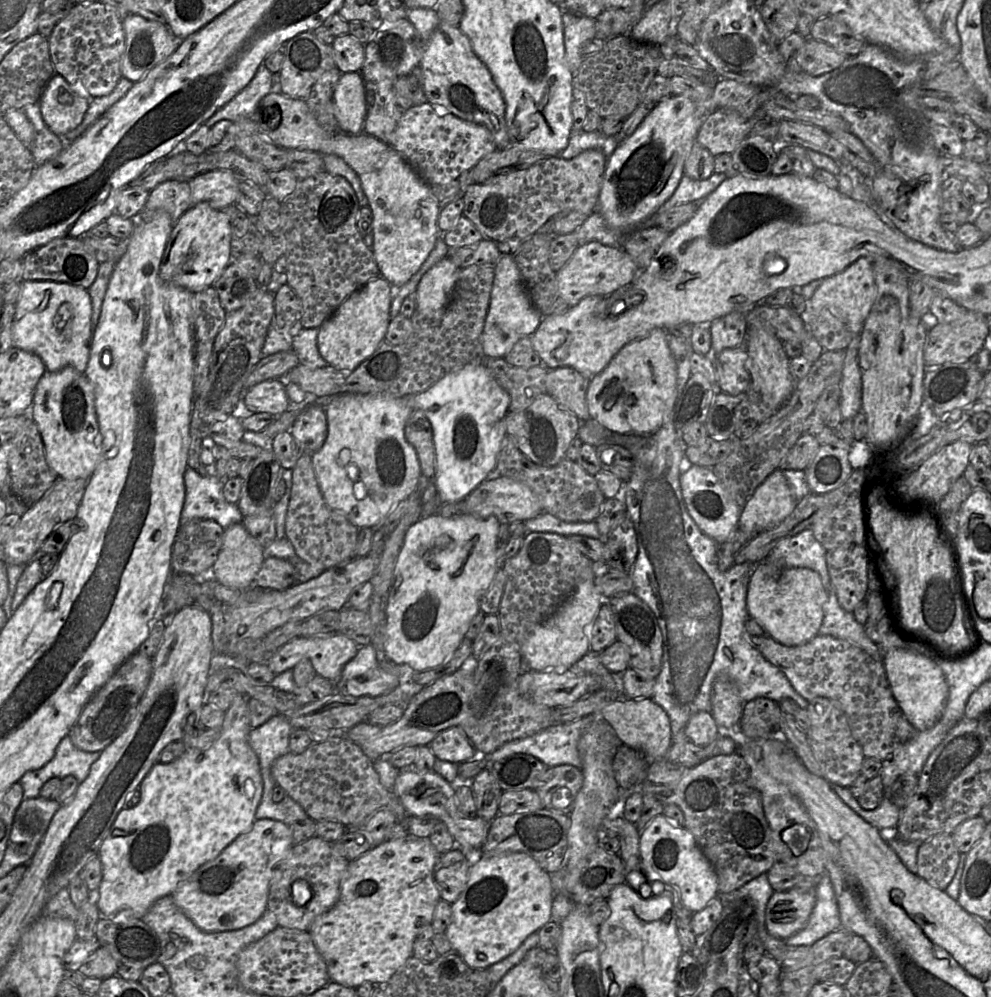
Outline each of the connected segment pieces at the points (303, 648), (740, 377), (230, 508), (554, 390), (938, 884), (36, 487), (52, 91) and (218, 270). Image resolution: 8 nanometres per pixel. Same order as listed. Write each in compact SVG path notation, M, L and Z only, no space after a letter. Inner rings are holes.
M341 633L322 637L299 636L281 646L266 664L277 675L293 669L299 661L306 658L311 661L317 674L335 685L341 677L343 667L356 656L358 650L358 644Z
M744 346L726 348L715 356L716 388L729 395L744 392L750 383Z
M191 467L184 472L185 499L180 515L180 526L193 519L217 522L223 529L242 523L243 515L236 504L227 502L223 495L223 480L217 476L204 477Z
M572 367L548 369L545 377L546 393L575 415L578 420L590 419L586 393L590 379Z
M937 835L922 843L917 855L917 875L931 886L945 890L960 859L952 835Z
M30 417L21 430L4 444L4 451L8 458L9 476L12 487L11 493L24 505L31 507L47 493L58 476L47 463L41 434L37 425Z
M58 73L48 81L39 100L43 120L60 137L79 126L89 104L90 99L79 95Z
M207 202L192 205L172 228L160 264L161 279L192 293L212 286L231 262L231 239L230 221L224 212L212 208Z

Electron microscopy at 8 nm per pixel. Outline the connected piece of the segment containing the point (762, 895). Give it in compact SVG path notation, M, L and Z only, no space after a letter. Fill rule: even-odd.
M763 873L740 889L729 894L719 894L719 896L721 896L722 900L749 897L753 904L759 927L766 926L766 907L770 897L773 895L773 892L774 890L768 880L768 874Z

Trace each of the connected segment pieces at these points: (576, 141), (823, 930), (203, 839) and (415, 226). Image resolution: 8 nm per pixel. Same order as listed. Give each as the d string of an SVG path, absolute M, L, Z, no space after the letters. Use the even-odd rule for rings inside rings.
M599 130L593 132L573 131L567 147L559 155L563 159L569 160L585 150L597 149L609 158L618 145L618 141L614 136L604 135Z
M828 873L820 878L816 887L816 897L806 926L784 940L787 946L810 947L817 940L842 928L834 887Z
M239 694L234 701L232 702L231 706L229 707L229 709L225 712L225 717L224 717L224 722L222 725L222 731L221 731L221 735L220 737L214 741L210 746L208 746L205 749L196 749L196 748L188 748L186 750L186 752L179 757L178 759L174 760L173 762L170 763L161 763L158 762L156 763L153 768L150 770L150 772L146 775L146 777L144 778L144 780L142 781L142 783L139 786L139 790L141 792L141 799L139 801L139 803L132 807L132 808L123 808L120 813L118 814L118 816L116 817L116 820L114 821L112 827L110 828L109 834L108 836L105 838L105 840L103 841L103 843L100 846L99 849L99 858L101 860L102 863L102 881L101 884L99 886L99 901L97 903L99 912L101 917L103 918L107 918L107 919L114 919L115 917L121 917L119 920L123 920L123 919L128 919L128 918L135 918L135 919L141 919L143 918L143 916L147 913L147 911L149 910L149 908L151 907L151 905L158 900L159 898L163 897L163 896L167 896L170 895L184 880L186 880L190 875L192 875L201 865L205 864L206 862L209 862L211 860L213 860L214 858L216 858L230 843L232 843L239 835L245 833L246 831L248 831L252 824L254 823L255 819L255 813L257 810L257 807L260 803L260 800L262 798L262 792L263 792L263 779L261 776L261 770L260 770L260 765L259 765L259 759L256 755L256 753L254 752L254 750L251 748L249 741L248 741L248 736L249 733L251 731L251 726L249 724L249 709L248 709L248 701L249 701L250 697L246 697L242 694Z
M270 92L260 101L258 110L253 115L261 133L274 145L291 150L299 149L314 151L321 155L334 154L341 157L359 176L369 207L373 213L373 255L380 270L380 276L385 278L392 286L401 287L420 269L421 265L434 248L437 238L443 234L438 229L437 221L441 208L432 193L431 186L427 184L409 162L391 145L374 136L360 133L350 135L336 132L329 133L324 130L311 114L305 99L294 99L277 92ZM276 106L280 110L279 125L266 134L262 127L262 107Z

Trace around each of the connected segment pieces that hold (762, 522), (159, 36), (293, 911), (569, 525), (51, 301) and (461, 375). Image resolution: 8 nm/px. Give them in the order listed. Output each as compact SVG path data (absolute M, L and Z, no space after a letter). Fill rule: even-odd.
M781 469L774 470L745 504L738 529L756 535L773 528L795 508L797 502Z
M130 13L123 18L122 23L125 32L125 50L121 58L121 73L134 83L166 60L183 41L166 24L148 20L138 14Z
M317 836L311 837L300 844L293 845L287 857L274 870L270 882L267 906L268 910L273 912L276 916L278 926L309 932L316 918L333 908L339 900L341 884L348 865L349 861L337 852L334 843L327 842ZM296 880L304 880L309 884L308 887L311 887L311 899L310 894L307 895L307 888L302 888L301 891L297 888L294 892L295 896L293 899L292 885Z
M543 511L536 517L524 521L524 524L528 532L557 533L563 536L582 535L601 540L595 521L566 522Z
M22 280L12 323L13 347L38 355L49 372L72 366L84 373L92 340L91 313L91 299L85 288L54 281Z
M470 363L448 373L422 393L404 396L414 410L423 410L433 429L436 454L434 484L443 503L455 503L465 499L496 467L497 455L506 433L505 417L510 396L494 379L484 363Z

